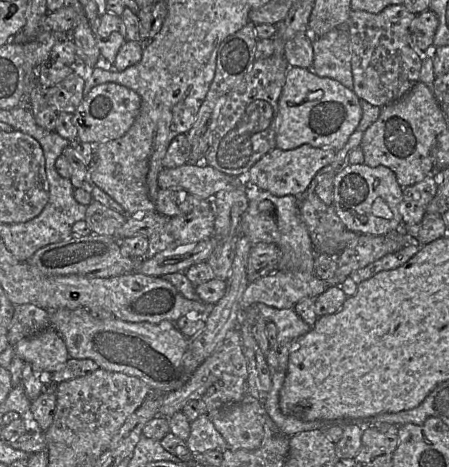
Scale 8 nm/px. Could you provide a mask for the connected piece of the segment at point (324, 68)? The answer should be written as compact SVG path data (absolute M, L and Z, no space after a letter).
M347 23L326 35L312 38L312 48L314 60L311 71L353 90L351 42Z

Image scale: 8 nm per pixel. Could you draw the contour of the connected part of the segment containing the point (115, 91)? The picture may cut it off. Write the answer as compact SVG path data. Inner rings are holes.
M103 83L91 89L73 113L73 124L80 142L106 142L122 137L135 122L141 106L140 96L117 83Z

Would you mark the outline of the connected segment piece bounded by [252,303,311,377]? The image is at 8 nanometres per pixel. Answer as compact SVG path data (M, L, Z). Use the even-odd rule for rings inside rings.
M263 303L252 305L277 327L278 364L275 371L285 372L286 377L290 347L295 340L308 333L311 326L304 322L293 308L278 309Z

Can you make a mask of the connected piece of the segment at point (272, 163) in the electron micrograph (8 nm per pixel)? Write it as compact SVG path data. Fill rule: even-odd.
M301 145L292 150L274 148L260 158L245 176L248 187L268 191L281 197L286 195L297 196L305 192L316 173L323 167L330 165L336 158L337 151L331 148Z

